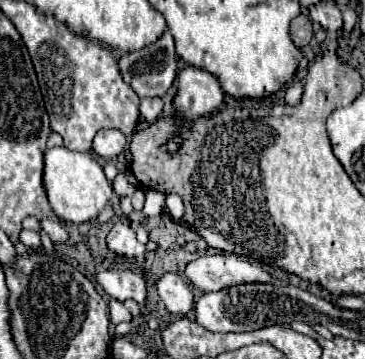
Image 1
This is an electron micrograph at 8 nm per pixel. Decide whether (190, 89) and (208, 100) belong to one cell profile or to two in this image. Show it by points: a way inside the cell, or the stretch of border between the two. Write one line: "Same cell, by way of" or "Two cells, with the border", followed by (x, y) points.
Same cell, by way of (202, 92)

